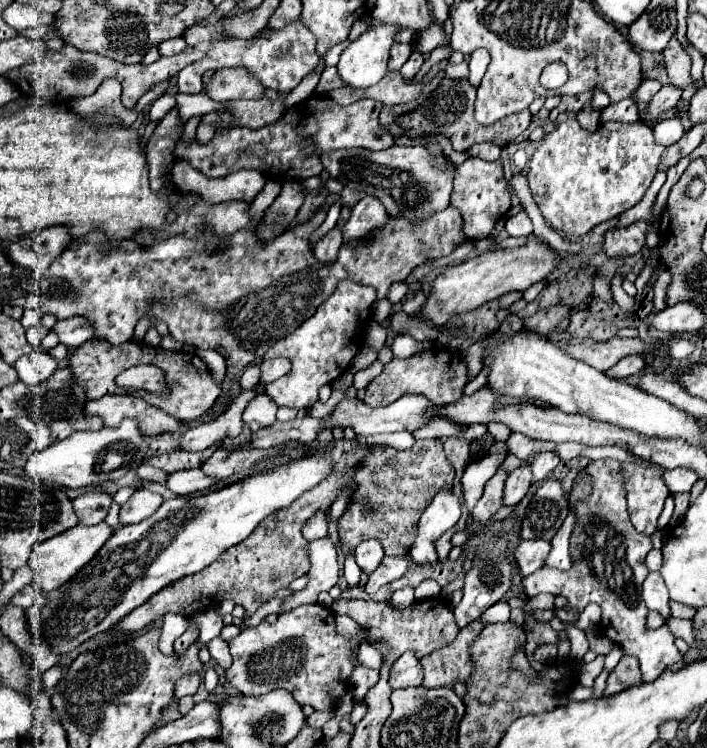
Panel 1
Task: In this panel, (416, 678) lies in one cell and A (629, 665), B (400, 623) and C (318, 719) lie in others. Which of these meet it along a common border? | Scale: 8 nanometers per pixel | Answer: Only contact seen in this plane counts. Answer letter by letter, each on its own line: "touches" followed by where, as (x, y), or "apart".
A: apart
B: touches (405, 651)
C: apart

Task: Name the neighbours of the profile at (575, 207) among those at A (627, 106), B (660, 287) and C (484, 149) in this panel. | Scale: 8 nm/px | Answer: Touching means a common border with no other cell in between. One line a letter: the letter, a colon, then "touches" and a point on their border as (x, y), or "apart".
A: touches (618, 121)
B: apart
C: apart

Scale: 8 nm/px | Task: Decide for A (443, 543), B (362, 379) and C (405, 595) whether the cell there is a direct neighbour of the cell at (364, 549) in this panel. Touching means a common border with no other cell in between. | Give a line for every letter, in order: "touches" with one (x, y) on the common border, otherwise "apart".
A: apart
B: apart
C: apart

